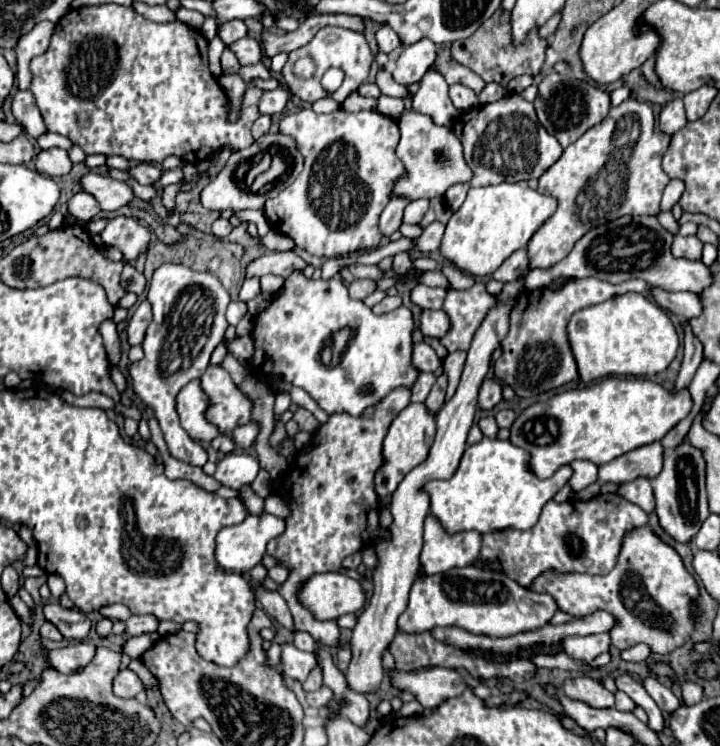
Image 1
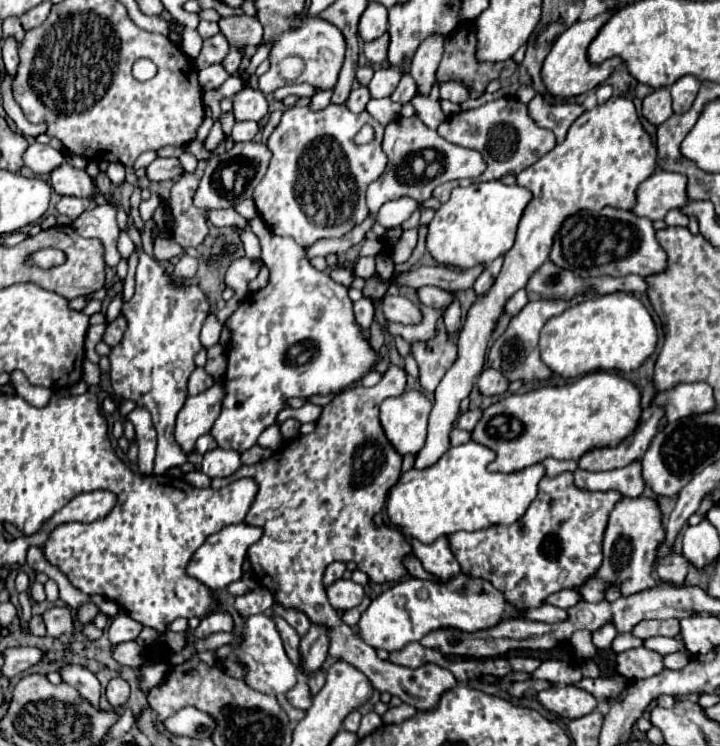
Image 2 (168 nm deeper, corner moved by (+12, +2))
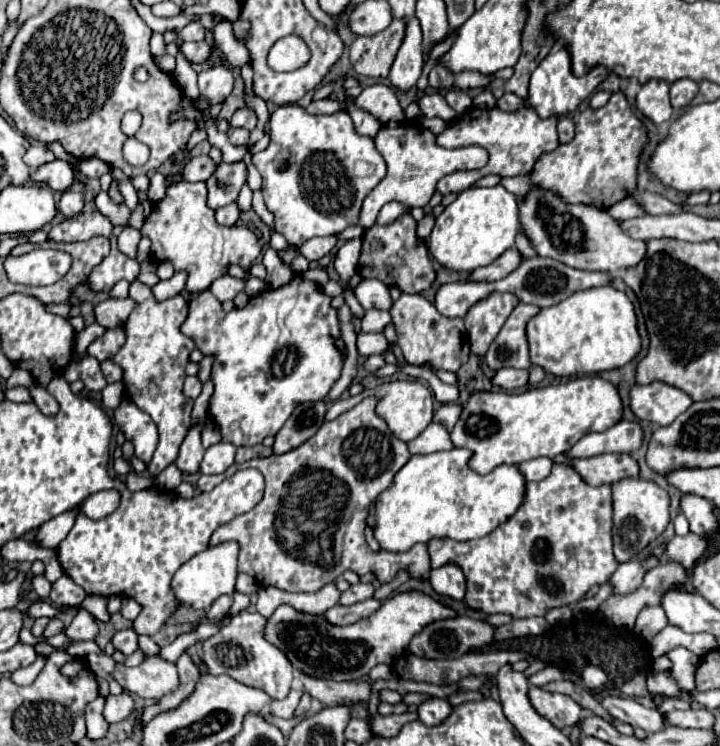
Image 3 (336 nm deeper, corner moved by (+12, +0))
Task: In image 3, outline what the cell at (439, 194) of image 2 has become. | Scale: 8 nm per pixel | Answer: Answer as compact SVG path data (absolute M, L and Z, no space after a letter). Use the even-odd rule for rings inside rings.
M524 105L518 111L502 111L498 107L488 109L488 111L480 111L480 109L474 107L474 109L466 111L456 123L448 125L436 137L436 143L440 147L446 147L446 149L458 149L458 147L470 147L470 145L484 147L488 151L488 165L484 165L484 169L456 171L456 173L450 173L450 175L442 177L438 181L438 191L442 195L460 193L460 191L472 187L480 177L490 175L490 173L500 175L500 177L516 177L516 175L530 173L534 169L534 163L544 153L550 153L560 145L556 123L558 123L556 117L540 119L538 113L528 105Z

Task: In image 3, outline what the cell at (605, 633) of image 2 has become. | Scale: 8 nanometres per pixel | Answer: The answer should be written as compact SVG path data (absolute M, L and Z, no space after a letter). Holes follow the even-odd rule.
M642 559L642 561L628 561L628 563L622 563L616 573L612 575L610 583L614 583L616 591L614 593L630 593L634 591L640 583L642 583L642 577L648 569L652 569L654 565L658 565L660 561L658 559Z

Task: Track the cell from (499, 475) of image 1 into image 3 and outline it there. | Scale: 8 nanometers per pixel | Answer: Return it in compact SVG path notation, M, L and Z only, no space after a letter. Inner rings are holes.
M450 449L430 455L412 455L410 461L394 475L392 485L382 491L374 503L368 507L366 525L372 529L374 539L380 543L384 551L408 551L416 543L428 543L434 537L448 537L454 541L470 541L480 539L492 533L500 523L508 521L520 507L524 499L526 479L518 471L516 465L498 465L488 475L478 475L468 467L470 451L468 449Z

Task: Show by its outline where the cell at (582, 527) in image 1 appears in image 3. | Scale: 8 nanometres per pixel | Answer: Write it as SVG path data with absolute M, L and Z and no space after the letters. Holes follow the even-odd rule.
M554 463L552 465L552 473L544 479L544 481L526 481L526 491L524 491L524 501L522 505L518 507L518 511L508 519L504 521L502 525L498 525L490 535L486 537L480 537L480 539L472 539L472 541L464 541L464 543L458 543L454 539L436 539L436 541L430 541L428 543L428 553L430 553L430 563L432 563L432 569L438 569L442 565L448 565L448 563L454 563L458 565L462 571L464 571L464 577L466 577L466 583L468 583L468 591L466 591L466 599L464 603L472 609L480 609L484 613L506 613L510 617L516 617L516 619L522 619L522 617L534 617L534 615L546 615L550 609L554 607L564 607L564 605L574 605L576 601L582 599L582 595L592 587L592 585L602 585L606 583L612 573L616 571L618 567L618 561L614 557L614 551L612 551L612 491L608 485L598 485L598 487L592 487L588 485L570 465L566 463Z

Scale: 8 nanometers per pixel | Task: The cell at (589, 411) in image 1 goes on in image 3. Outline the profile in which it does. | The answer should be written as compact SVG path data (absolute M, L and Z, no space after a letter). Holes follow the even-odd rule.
M578 377L560 385L528 389L518 395L506 393L506 391L472 393L470 399L462 405L462 417L450 431L450 437L452 437L454 447L472 451L472 457L468 461L470 469L474 469L480 475L486 475L502 463L518 465L522 461L530 461L536 457L554 459L558 453L566 453L580 437L588 435L590 431L592 433L606 431L620 419L622 419L622 401L616 387L602 377Z

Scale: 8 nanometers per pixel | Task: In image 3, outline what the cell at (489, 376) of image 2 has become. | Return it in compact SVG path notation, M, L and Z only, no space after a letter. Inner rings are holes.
M500 369L492 383L502 389L518 389L528 383L528 375L530 375L528 369Z

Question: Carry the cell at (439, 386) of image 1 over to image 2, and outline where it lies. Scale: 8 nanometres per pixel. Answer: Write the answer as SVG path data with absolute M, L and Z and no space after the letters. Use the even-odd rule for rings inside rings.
M438 323L438 335L426 343L412 345L412 357L420 367L420 385L424 391L432 393L444 373L456 361L456 337L448 337L444 323Z

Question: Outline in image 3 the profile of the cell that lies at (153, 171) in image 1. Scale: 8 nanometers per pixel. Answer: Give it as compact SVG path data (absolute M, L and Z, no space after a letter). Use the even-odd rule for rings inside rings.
M208 155L194 157L192 161L182 165L182 173L186 181L208 181L208 177L212 177L214 171L216 171L216 163Z

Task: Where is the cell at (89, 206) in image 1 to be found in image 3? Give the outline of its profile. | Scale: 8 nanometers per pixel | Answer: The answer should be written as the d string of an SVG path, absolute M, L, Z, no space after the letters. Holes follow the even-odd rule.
M68 189L68 191L62 193L62 199L58 203L58 209L60 209L60 213L64 217L78 215L82 211L82 207L84 207L84 195L82 193L72 191L72 189Z

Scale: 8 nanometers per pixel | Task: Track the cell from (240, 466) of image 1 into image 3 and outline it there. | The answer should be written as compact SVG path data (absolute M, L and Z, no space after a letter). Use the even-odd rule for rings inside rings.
M216 443L206 449L206 455L200 463L200 473L204 475L216 475L224 473L232 463L234 463L234 453L236 447L232 443Z

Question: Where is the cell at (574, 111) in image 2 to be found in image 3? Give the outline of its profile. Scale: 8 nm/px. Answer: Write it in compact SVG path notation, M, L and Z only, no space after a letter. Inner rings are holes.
M560 117L558 119L558 133L560 133L560 143L568 143L574 137L574 121L570 117Z

